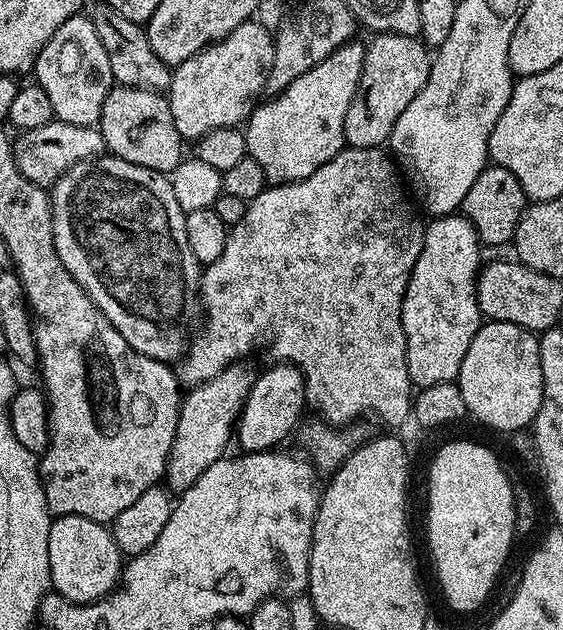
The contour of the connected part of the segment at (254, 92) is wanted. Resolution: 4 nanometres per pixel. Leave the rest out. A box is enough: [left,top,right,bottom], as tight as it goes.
[166,21,274,140]

